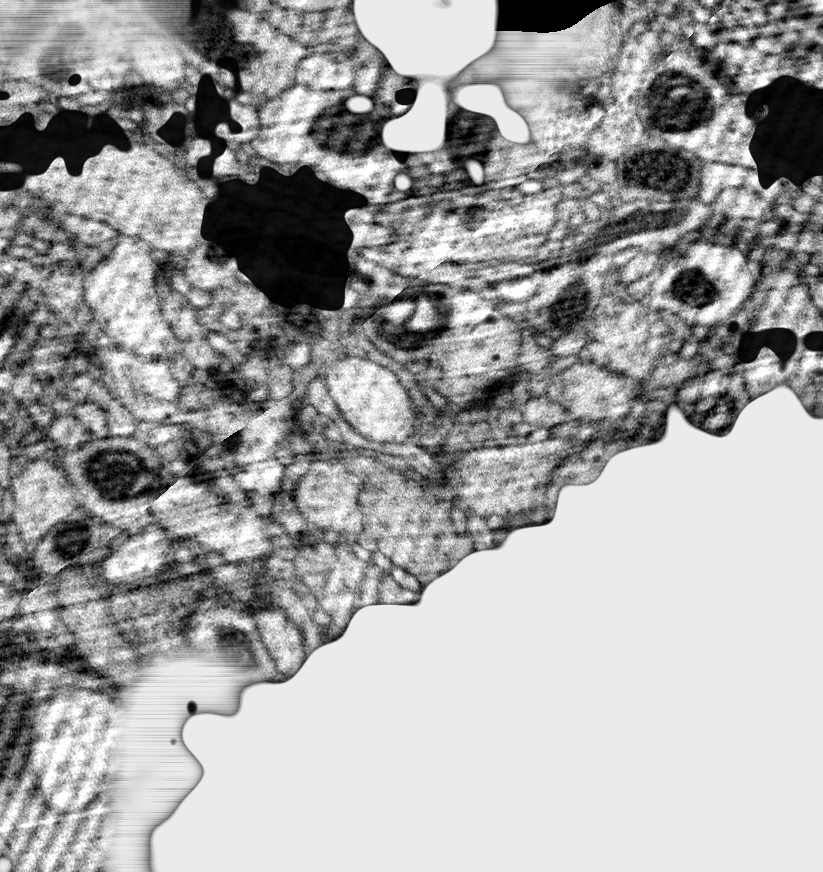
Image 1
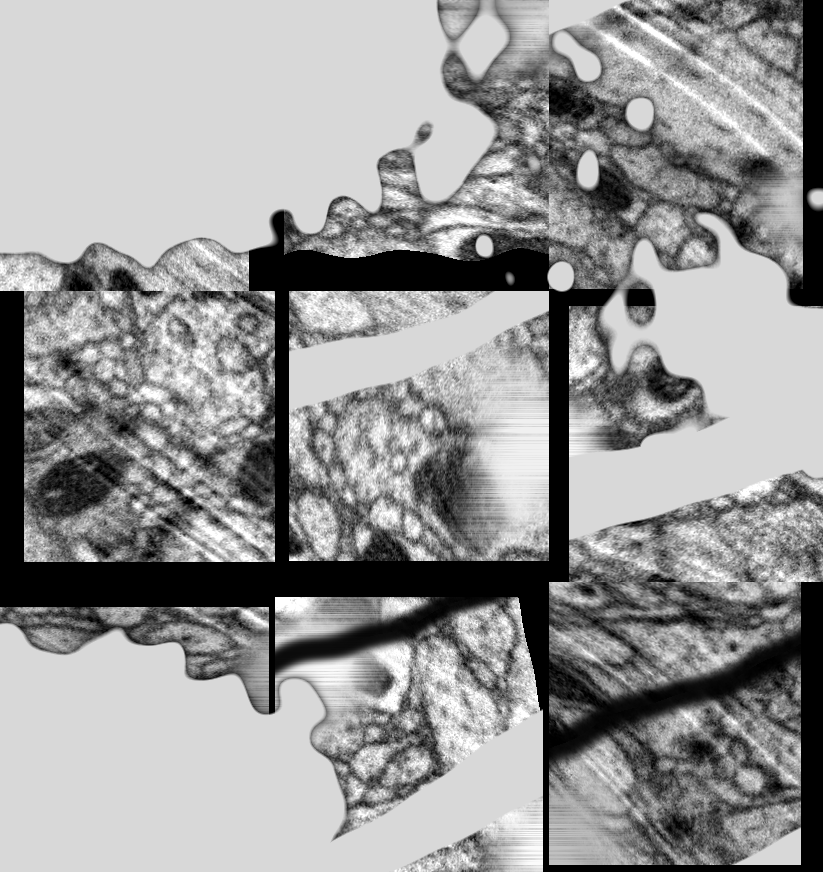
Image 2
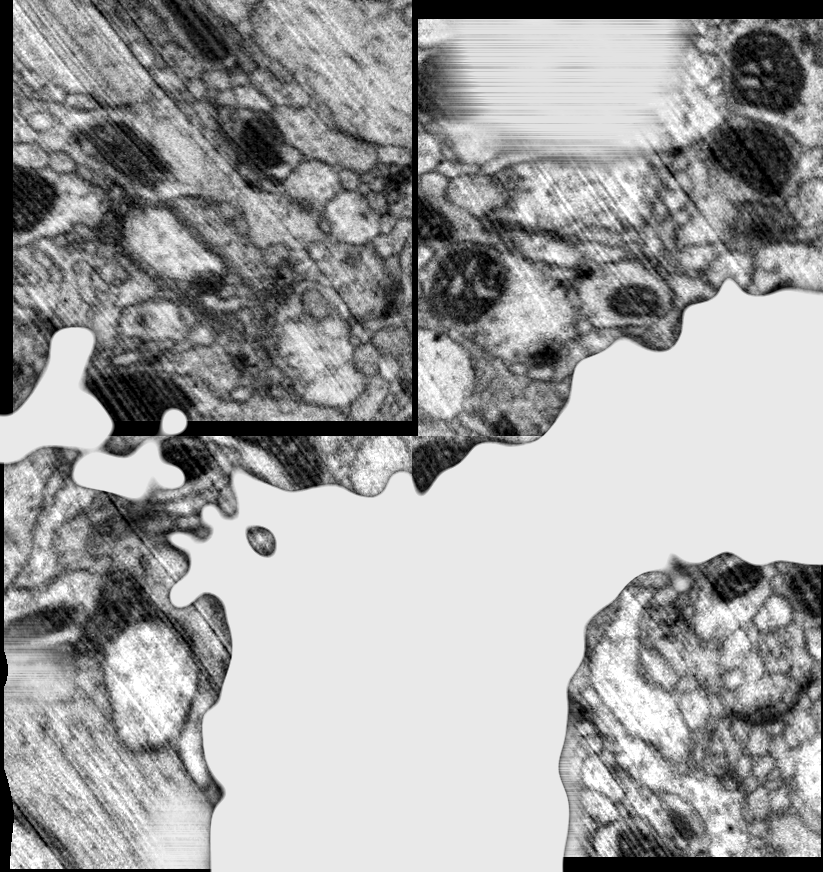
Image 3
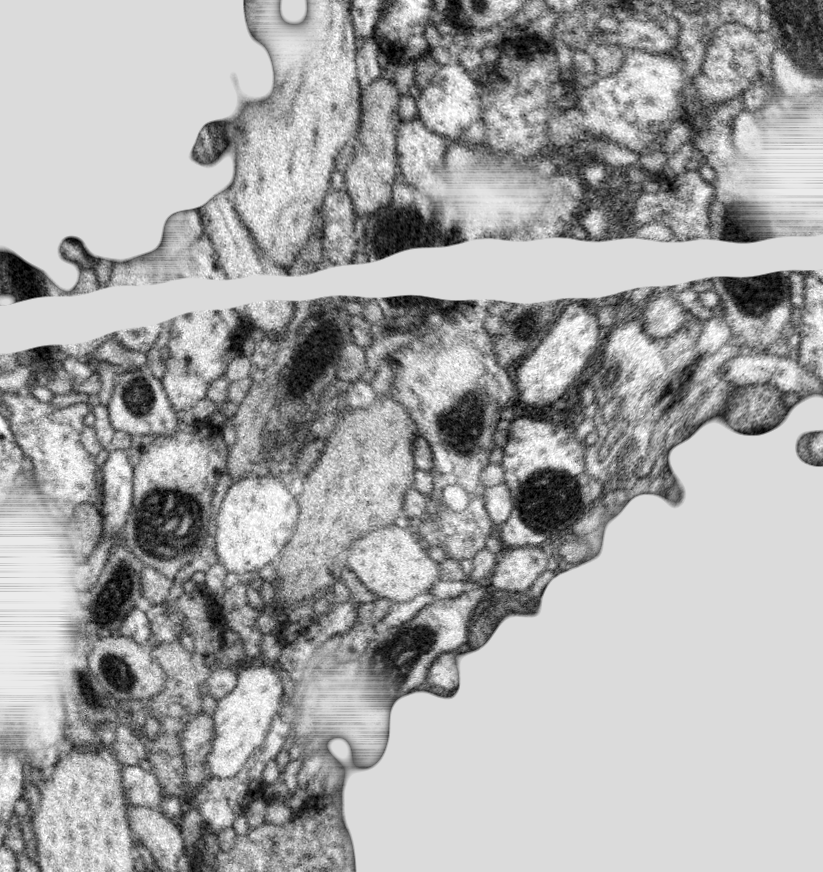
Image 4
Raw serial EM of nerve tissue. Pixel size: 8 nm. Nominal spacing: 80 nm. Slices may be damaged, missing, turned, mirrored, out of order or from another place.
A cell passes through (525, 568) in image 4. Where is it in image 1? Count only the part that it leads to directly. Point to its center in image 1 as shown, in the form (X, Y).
(283, 639)

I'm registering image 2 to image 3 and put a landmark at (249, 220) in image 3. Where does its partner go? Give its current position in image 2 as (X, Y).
(606, 262)

